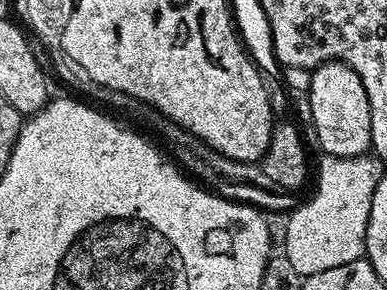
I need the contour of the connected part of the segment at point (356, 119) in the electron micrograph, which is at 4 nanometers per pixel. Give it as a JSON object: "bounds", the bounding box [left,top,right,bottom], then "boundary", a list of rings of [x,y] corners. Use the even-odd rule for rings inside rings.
{"bounds":[308,61,371,157],"boundary":[[[324,61],[312,70],[308,91],[311,107],[311,129],[317,132],[321,153],[330,157],[364,157],[370,152],[371,103],[363,91],[363,79],[342,61]]]}

